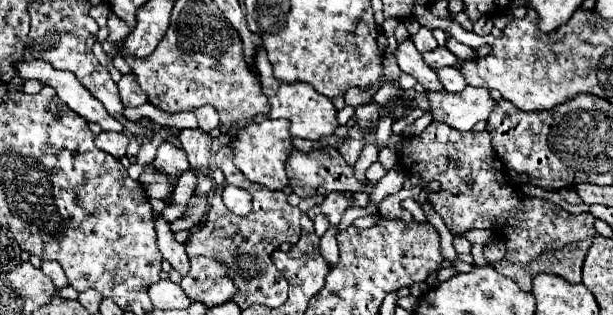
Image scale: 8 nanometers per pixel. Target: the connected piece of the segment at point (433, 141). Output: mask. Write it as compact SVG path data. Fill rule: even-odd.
M431 122L421 134L403 140L399 160L407 172L421 174L425 182L441 182L441 190L429 194L429 200L453 236L463 236L473 228L501 232L509 242L505 256L509 262L527 264L545 248L557 250L595 234L595 218L589 212L569 214L547 200L529 198L519 192L515 184L509 182L504 164L495 156L491 134L487 134L487 130L459 132L443 126L443 122ZM447 158L459 160L459 166L449 164ZM467 178L471 178L471 186L467 184Z

